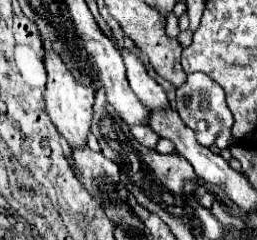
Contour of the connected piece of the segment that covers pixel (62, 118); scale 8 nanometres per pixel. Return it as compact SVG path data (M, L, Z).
M45 49L45 67L47 67L47 85L43 97L47 103L47 113L53 125L59 129L59 133L67 139L71 147L85 147L87 133L91 127L91 111L93 111L91 107L93 107L95 91L87 89L85 85L79 85L73 73L63 65L63 59L53 49Z

